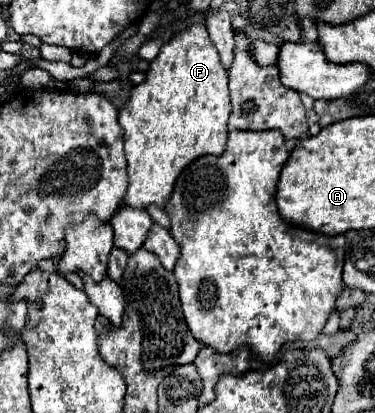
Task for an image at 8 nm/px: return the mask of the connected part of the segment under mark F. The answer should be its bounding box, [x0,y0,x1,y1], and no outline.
[119,22,230,208]

